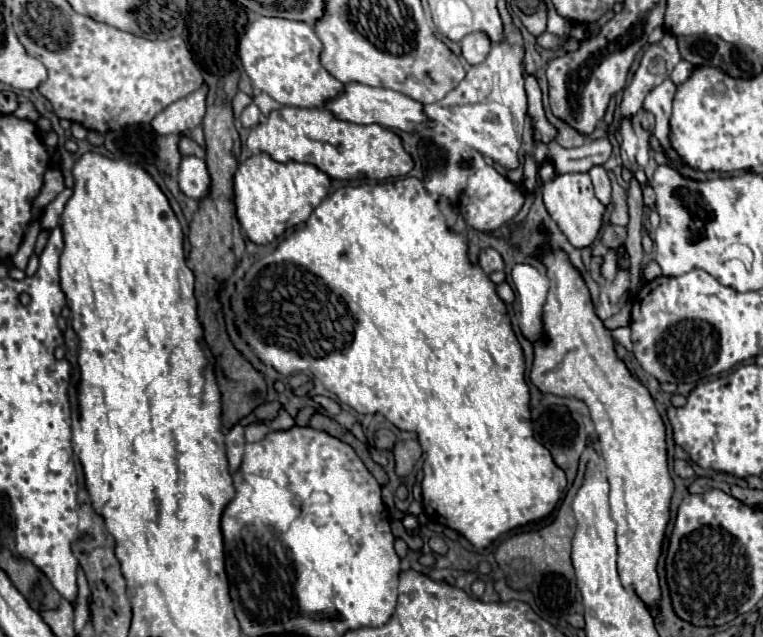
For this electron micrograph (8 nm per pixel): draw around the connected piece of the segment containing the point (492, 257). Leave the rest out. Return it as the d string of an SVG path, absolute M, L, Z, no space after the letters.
M483 249L483 251L479 253L479 265L481 265L481 269L483 269L487 275L493 273L493 271L501 271L501 269L505 267L501 255L499 255L495 249Z

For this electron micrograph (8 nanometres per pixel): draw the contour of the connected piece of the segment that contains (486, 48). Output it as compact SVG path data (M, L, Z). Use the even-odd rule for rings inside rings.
M471 33L471 35L463 37L461 49L463 49L463 57L467 59L467 63L477 65L489 55L491 39L485 33Z

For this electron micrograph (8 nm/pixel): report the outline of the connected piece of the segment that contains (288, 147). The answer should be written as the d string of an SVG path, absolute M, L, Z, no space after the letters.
M283 107L271 111L257 127L251 129L247 145L251 151L269 153L275 161L311 163L331 179L391 179L405 177L413 169L411 155L403 149L403 141L391 129L379 125L355 125L335 119L327 109Z

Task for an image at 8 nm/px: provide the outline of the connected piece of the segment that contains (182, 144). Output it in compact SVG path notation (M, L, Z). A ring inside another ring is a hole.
M181 137L181 141L179 141L179 151L181 151L181 155L195 155L195 157L199 157L199 159L205 159L205 149L203 147L199 147L193 139L189 139L189 137Z

